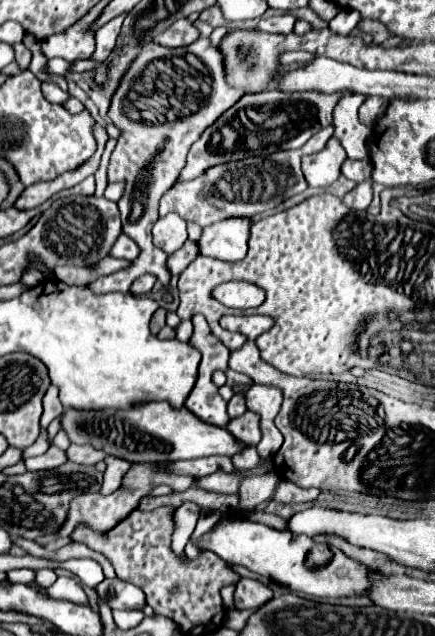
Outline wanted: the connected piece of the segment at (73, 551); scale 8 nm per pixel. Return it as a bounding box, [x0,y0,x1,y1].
[57,542,115,578]

